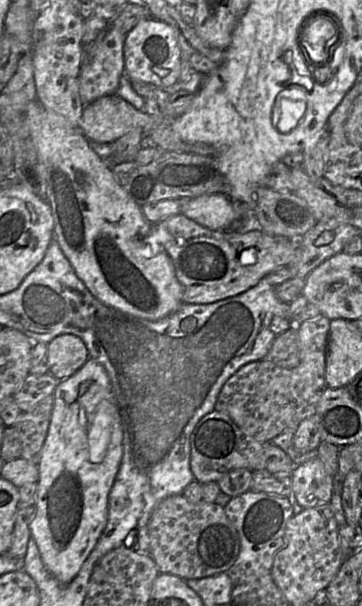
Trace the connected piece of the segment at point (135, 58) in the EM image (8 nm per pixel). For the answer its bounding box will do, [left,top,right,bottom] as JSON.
[124,18,181,89]

